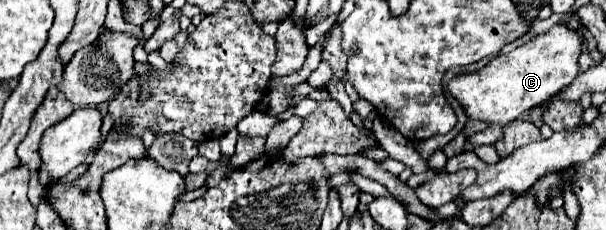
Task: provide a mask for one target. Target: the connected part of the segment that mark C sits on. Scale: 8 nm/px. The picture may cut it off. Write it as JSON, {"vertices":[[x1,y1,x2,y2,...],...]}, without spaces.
{"vertices":[[556,24,528,44,522,44,508,54,498,54,482,70,458,74,450,80,448,94,460,102,470,120,482,120,488,126,506,126,572,84,578,76,580,50,582,34,570,26]]}

